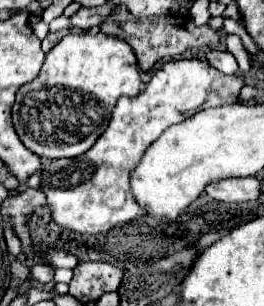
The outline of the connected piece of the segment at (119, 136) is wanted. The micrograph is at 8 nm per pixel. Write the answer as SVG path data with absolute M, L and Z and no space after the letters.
M206 58L170 60L162 64L144 92L134 98L122 96L116 102L108 128L88 152L78 158L54 160L42 172L42 190L46 192L54 222L78 234L98 234L144 216L144 208L136 204L136 198L130 192L130 172L140 162L146 148L168 126L178 124L204 108L238 104L242 86L242 76L222 74L212 68Z

